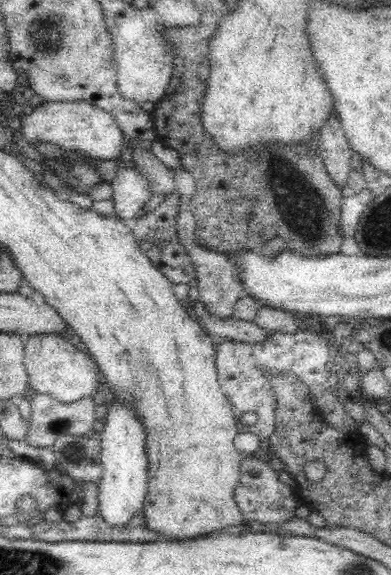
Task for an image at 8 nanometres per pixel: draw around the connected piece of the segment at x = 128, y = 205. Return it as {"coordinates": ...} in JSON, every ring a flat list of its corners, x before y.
{"coordinates":[[133,161,116,165,115,177,111,181,114,214,129,224,135,223,144,215,142,207,150,199,149,181,138,171]]}

